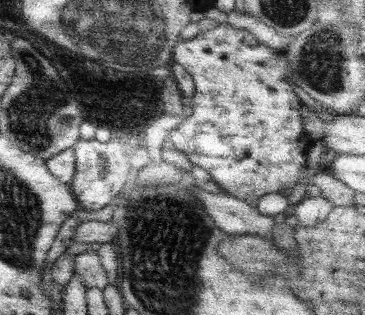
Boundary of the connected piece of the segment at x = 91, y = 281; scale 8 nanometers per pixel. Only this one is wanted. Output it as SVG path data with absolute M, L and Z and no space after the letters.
M99 243L90 244L90 248L85 253L74 256L74 274L82 279L85 289L95 287L103 290L108 285L107 275L96 254L98 247Z

